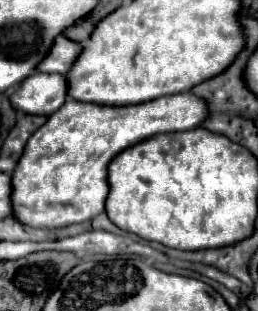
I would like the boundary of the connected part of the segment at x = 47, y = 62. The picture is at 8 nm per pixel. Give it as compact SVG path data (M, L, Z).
M58 35L54 39L54 45L52 45L50 53L38 63L36 71L40 71L40 73L60 73L60 75L66 75L70 71L72 63L76 61L78 53L80 53L80 47L74 41Z

